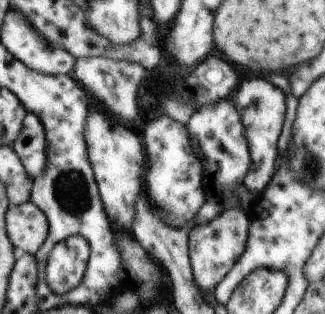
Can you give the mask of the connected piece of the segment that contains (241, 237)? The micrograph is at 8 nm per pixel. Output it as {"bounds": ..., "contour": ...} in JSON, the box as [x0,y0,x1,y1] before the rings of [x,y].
{"bounds":[189,206,249,297],"contour":[[[242,206],[222,211],[213,221],[196,224],[189,233],[189,257],[193,275],[203,297],[212,296],[215,286],[242,256],[248,240],[249,218]]]}

